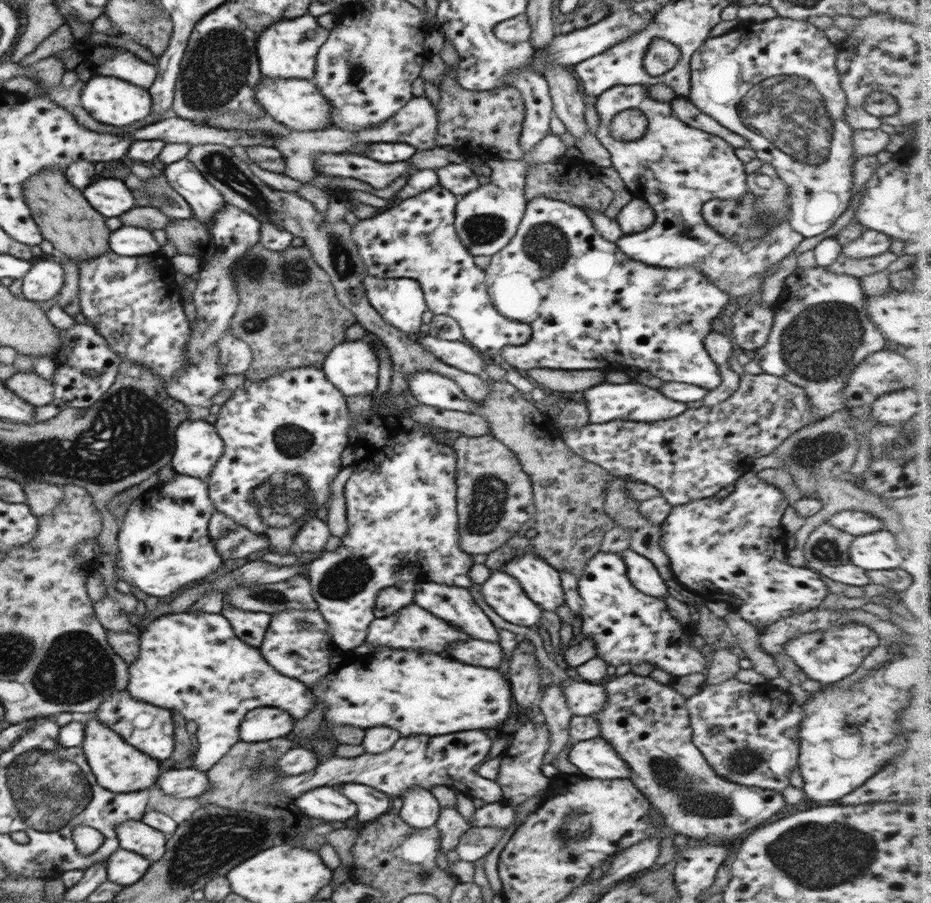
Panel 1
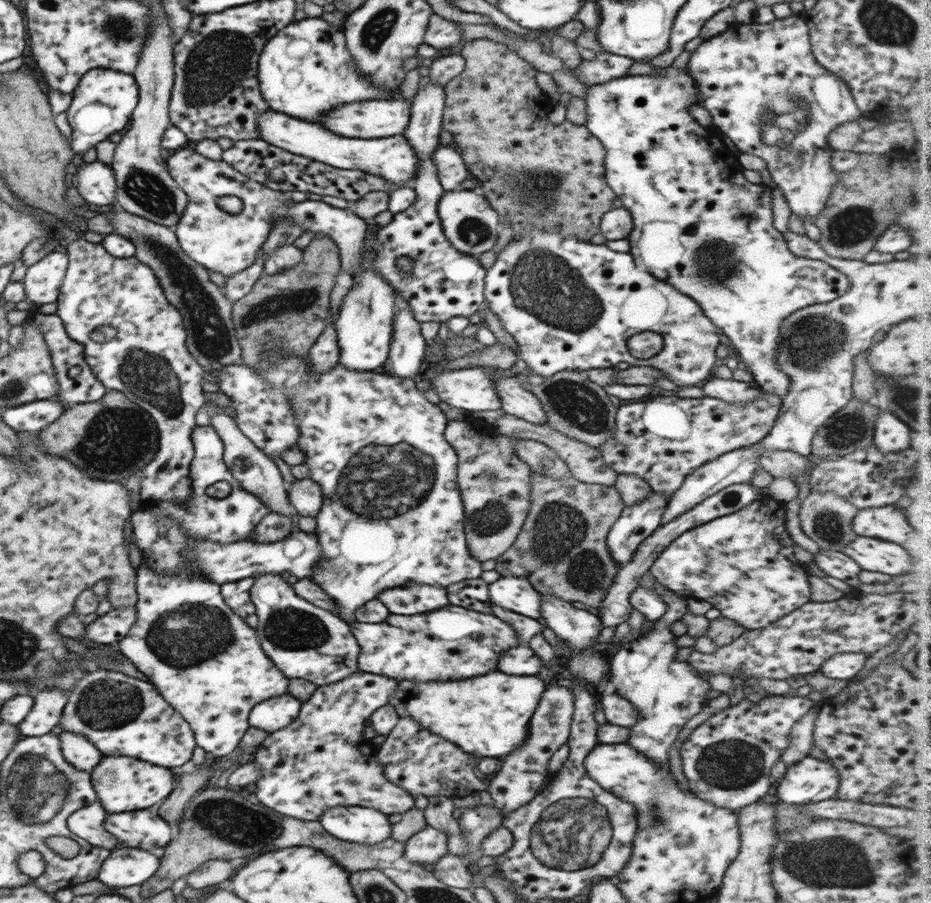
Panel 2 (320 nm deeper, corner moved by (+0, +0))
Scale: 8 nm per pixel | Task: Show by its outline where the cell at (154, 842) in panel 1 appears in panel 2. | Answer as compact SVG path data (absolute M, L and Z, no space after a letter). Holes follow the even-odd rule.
M96 800L67 818L68 830L94 847L101 847L111 852L118 850L122 848L120 839L116 839L113 834L104 830L103 827L107 814L108 812L106 812L102 803Z

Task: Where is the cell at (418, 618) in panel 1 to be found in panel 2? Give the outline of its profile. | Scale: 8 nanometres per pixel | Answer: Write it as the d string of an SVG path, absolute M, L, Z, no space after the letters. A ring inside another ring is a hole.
M448 603L438 610L415 615L392 614L381 623L370 624L354 621L352 634L358 641L360 654L358 666L362 672L387 676L392 679L408 679L414 682L436 680L464 680L497 670L497 662L503 652L519 645L519 634L506 621L490 613L478 612Z

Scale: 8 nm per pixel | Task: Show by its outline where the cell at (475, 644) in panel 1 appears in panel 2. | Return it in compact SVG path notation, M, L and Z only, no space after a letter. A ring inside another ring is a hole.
M518 645L501 654L497 670L518 676L538 675L543 667L543 660L529 647Z

